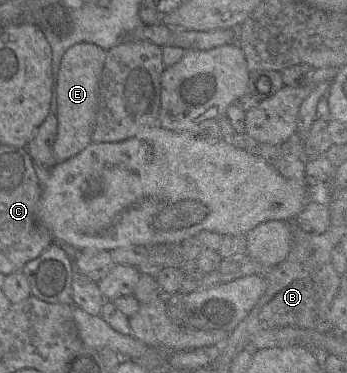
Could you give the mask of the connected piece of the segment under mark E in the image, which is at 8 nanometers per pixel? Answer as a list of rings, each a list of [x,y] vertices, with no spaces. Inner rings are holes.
[[[88,42],[73,45],[63,56],[57,84],[58,131],[53,145],[53,153],[57,162],[74,156],[92,142],[99,84],[105,59],[106,51]]]

